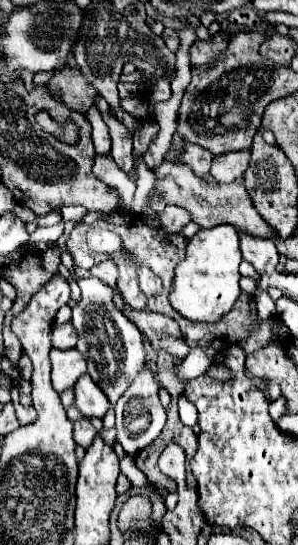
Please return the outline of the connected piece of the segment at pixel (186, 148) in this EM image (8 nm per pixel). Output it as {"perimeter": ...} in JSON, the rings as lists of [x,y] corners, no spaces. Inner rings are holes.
{"perimeter":[[[185,140],[181,146],[181,152],[177,152],[177,148],[171,144],[171,148],[165,154],[165,160],[175,162],[175,164],[187,164],[205,182],[215,182],[215,178],[209,172],[213,158],[215,158],[215,154],[211,154],[209,150],[205,150],[193,142],[185,142]]]}

